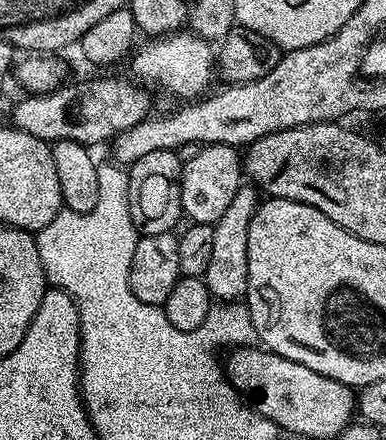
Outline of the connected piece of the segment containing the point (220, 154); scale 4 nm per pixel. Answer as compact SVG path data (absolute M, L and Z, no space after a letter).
M209 143L201 146L197 155L185 158L180 172L180 210L189 215L192 223L210 223L215 225L226 213L234 193L242 185L242 155L237 148L225 143Z

